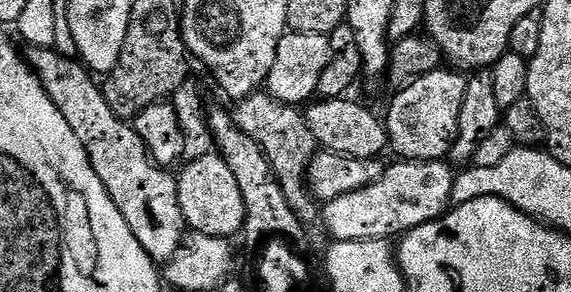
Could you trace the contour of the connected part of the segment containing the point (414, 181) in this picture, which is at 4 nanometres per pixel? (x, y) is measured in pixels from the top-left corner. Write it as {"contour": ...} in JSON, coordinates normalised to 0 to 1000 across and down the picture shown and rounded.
{"contour":[[[692,548],[653,630],[571,695],[562,719],[564,771],[573,771],[578,812],[590,829],[653,829],[683,818],[683,801],[704,808],[737,767],[776,743],[792,702],[797,599],[799,586],[776,548]]]}

